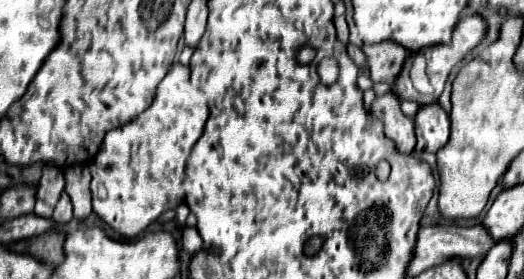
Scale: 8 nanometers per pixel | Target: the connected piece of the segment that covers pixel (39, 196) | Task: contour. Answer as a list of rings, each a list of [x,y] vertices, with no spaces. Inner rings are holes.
[[[48,165],[44,167],[44,177],[40,179],[36,187],[36,207],[34,213],[40,217],[52,217],[52,211],[60,199],[60,193],[64,189],[64,175],[60,169]]]

